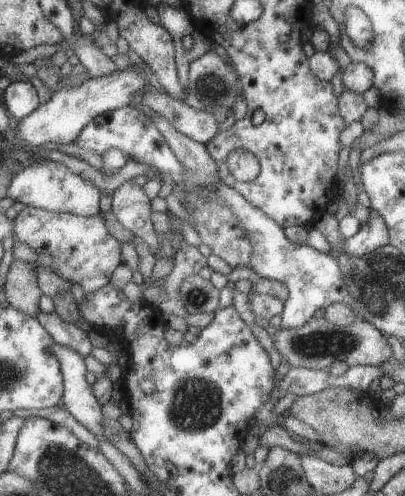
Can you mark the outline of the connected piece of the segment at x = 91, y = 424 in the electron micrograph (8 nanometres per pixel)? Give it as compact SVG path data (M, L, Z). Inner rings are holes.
M54 343L51 353L57 358L63 378L60 405L69 412L95 439L106 440L102 435L101 404L94 398L91 386L84 379L86 368L83 356L69 346Z

